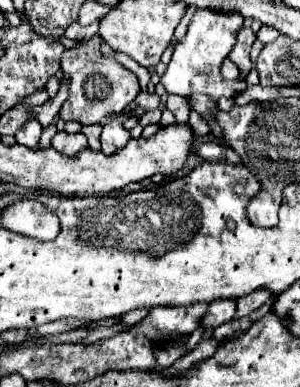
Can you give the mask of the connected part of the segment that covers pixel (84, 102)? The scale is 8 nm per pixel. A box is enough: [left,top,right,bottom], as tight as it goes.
[59,36,141,126]

